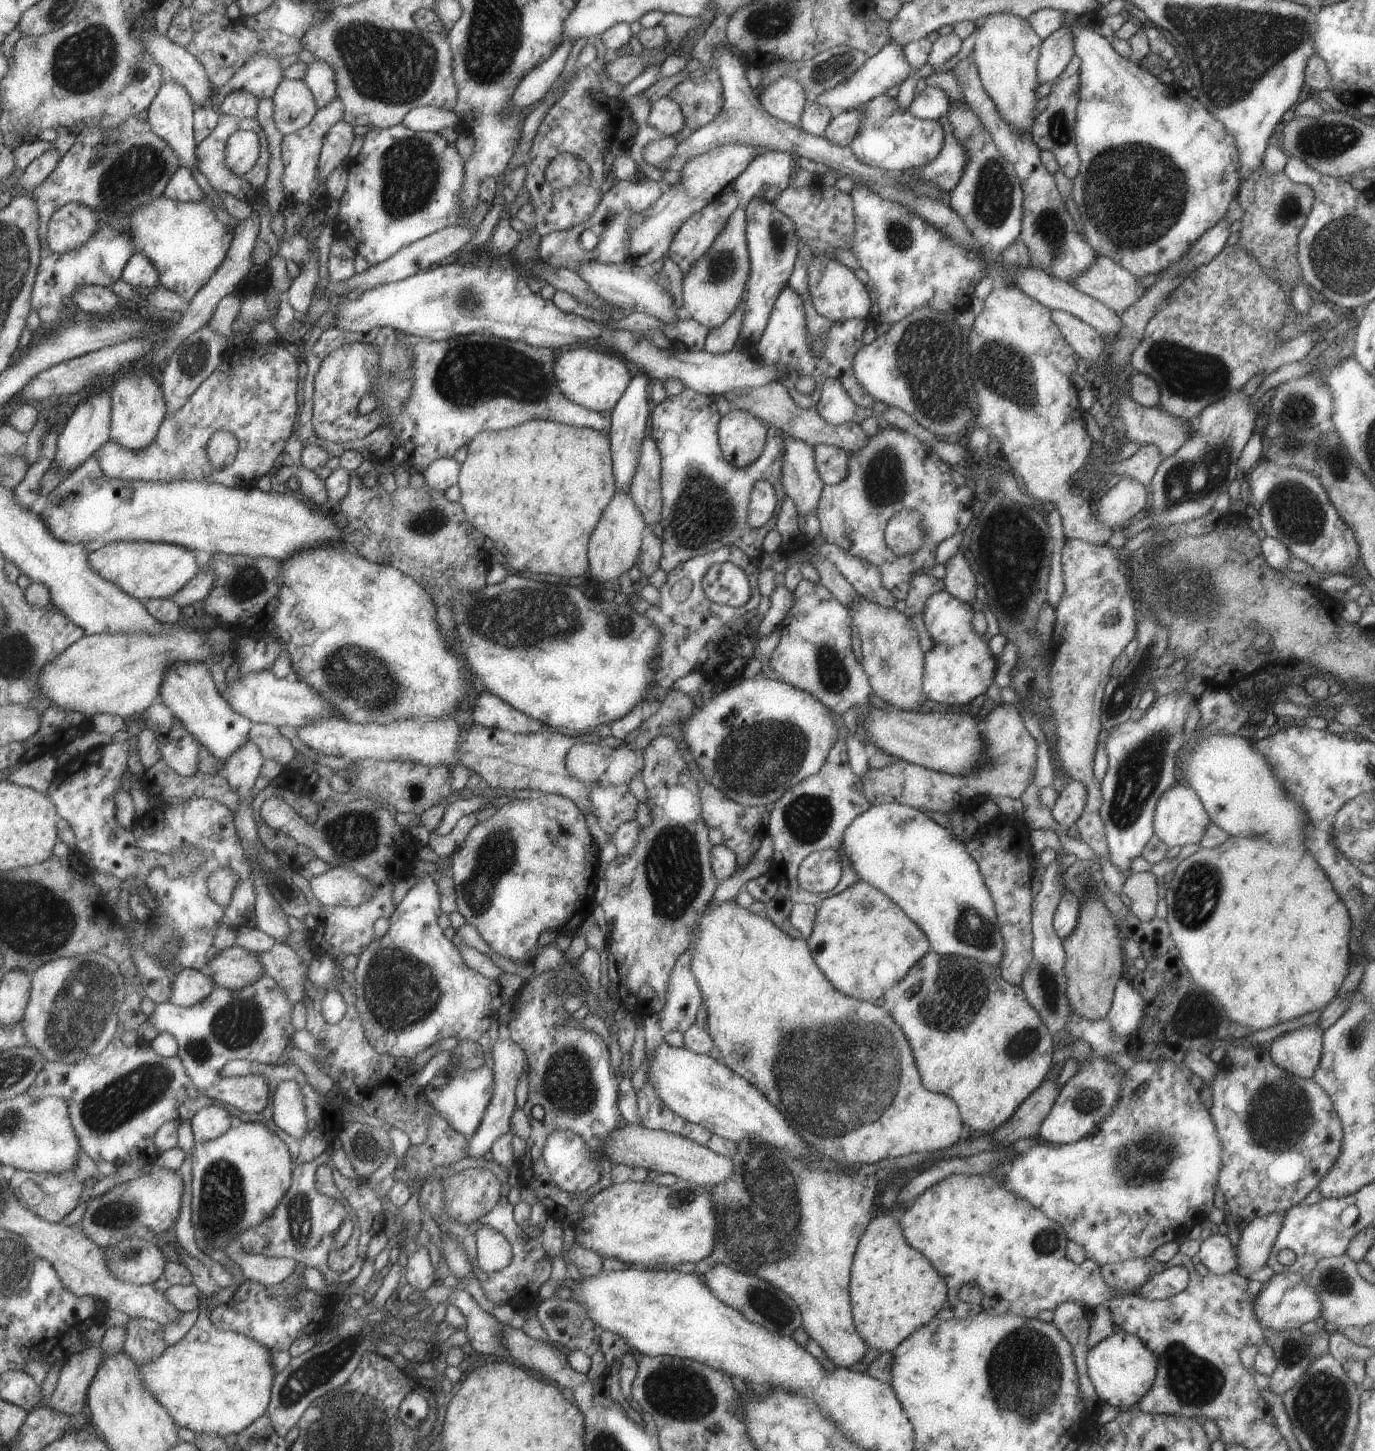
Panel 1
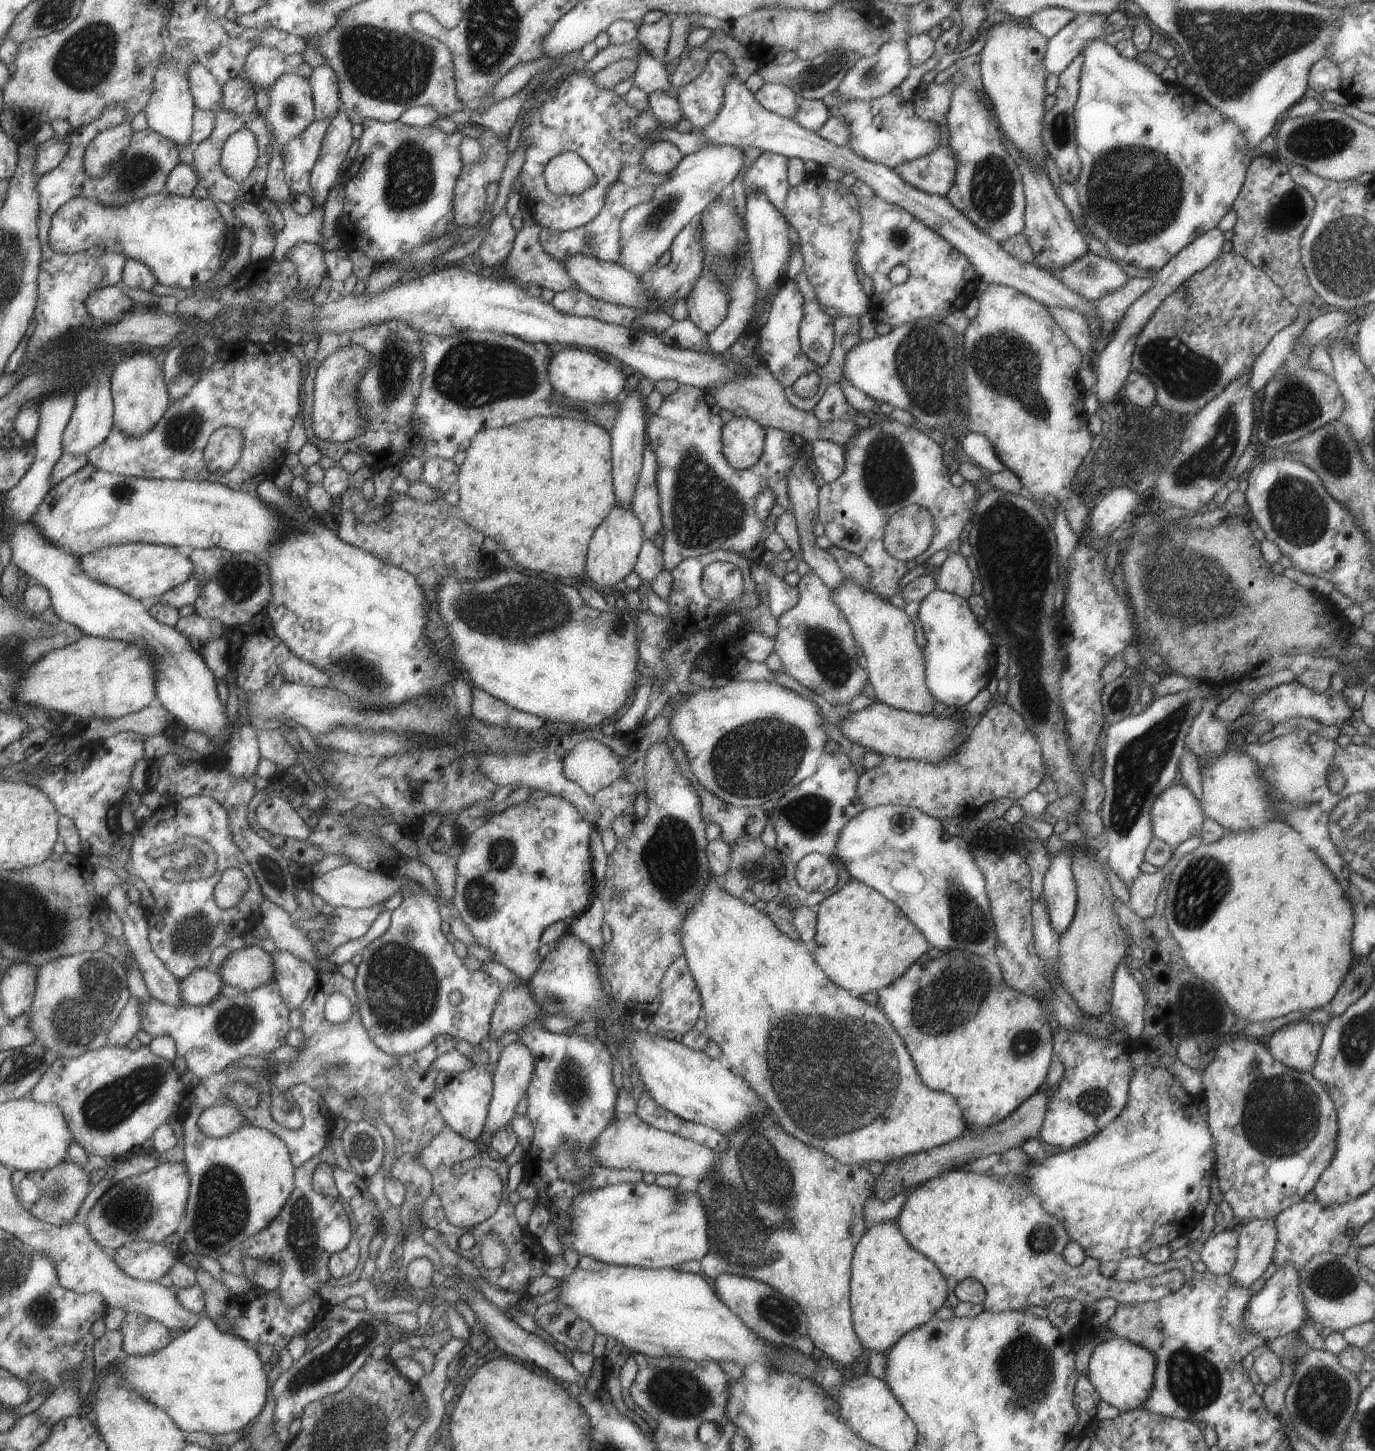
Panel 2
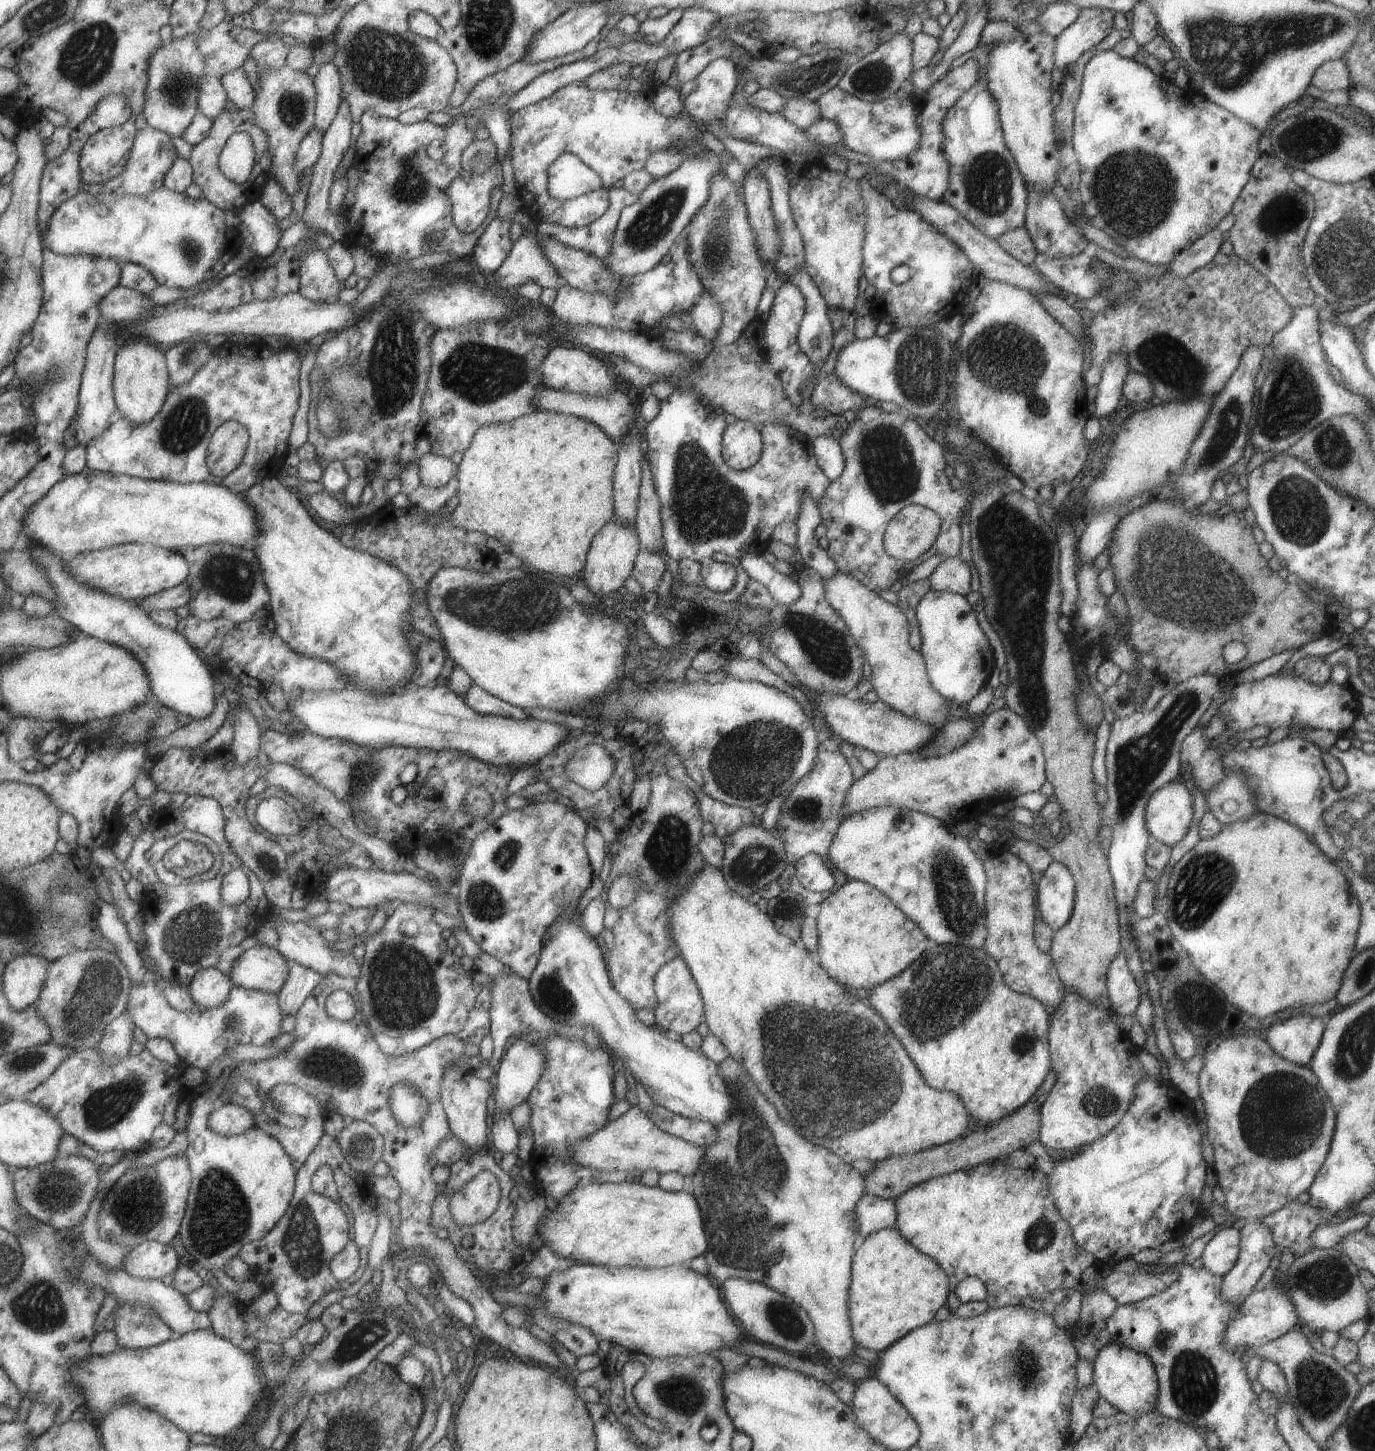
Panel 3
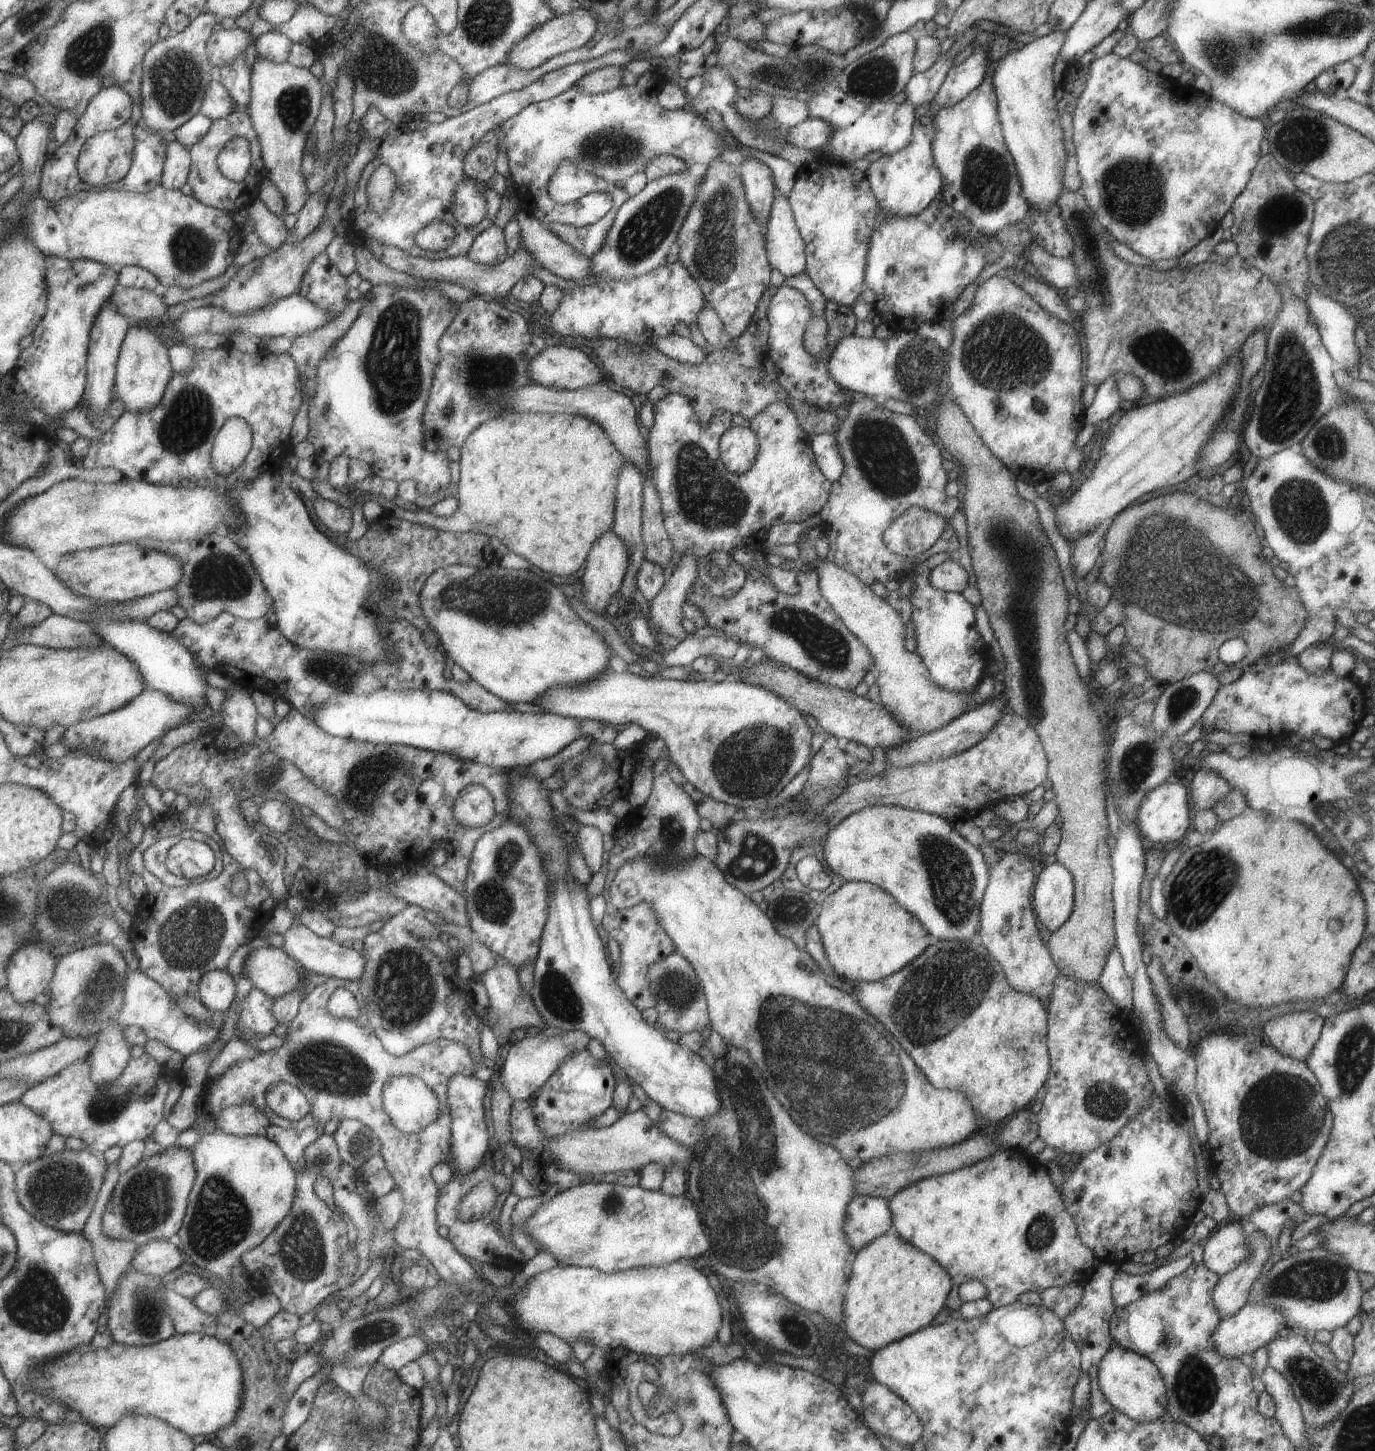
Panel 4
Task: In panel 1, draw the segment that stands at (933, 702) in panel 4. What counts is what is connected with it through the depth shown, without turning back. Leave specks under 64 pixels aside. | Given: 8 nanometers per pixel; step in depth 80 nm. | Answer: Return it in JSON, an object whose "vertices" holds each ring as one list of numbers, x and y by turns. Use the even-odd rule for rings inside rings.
{"vertices":[[859,597,852,605,846,606,852,625,859,635,863,667,872,692,886,702,890,708,901,709,904,711,922,710,926,704,926,696,922,691,922,678,924,671,924,652,921,650,918,634,912,622,900,613,894,606,891,608,879,606,876,602]]}

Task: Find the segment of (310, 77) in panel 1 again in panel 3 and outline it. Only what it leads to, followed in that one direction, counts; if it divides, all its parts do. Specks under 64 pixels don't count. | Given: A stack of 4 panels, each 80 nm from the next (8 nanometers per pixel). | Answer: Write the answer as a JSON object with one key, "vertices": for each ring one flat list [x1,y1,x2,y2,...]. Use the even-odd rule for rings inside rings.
{"vertices":[[333,61,320,66,314,76,316,90,316,111,314,112,314,126,320,133,329,128,335,118,340,100,342,99,341,75]]}

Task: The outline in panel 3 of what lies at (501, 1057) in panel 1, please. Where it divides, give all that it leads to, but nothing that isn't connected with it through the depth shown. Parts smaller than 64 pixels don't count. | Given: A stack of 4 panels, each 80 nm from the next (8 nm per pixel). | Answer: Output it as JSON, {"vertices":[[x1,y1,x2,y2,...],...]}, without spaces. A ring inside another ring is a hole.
{"vertices":[[516,1039,503,1053,495,1070,495,1109,510,1112,511,1108,523,1102,543,1074,546,1056,543,1049,523,1039]]}

